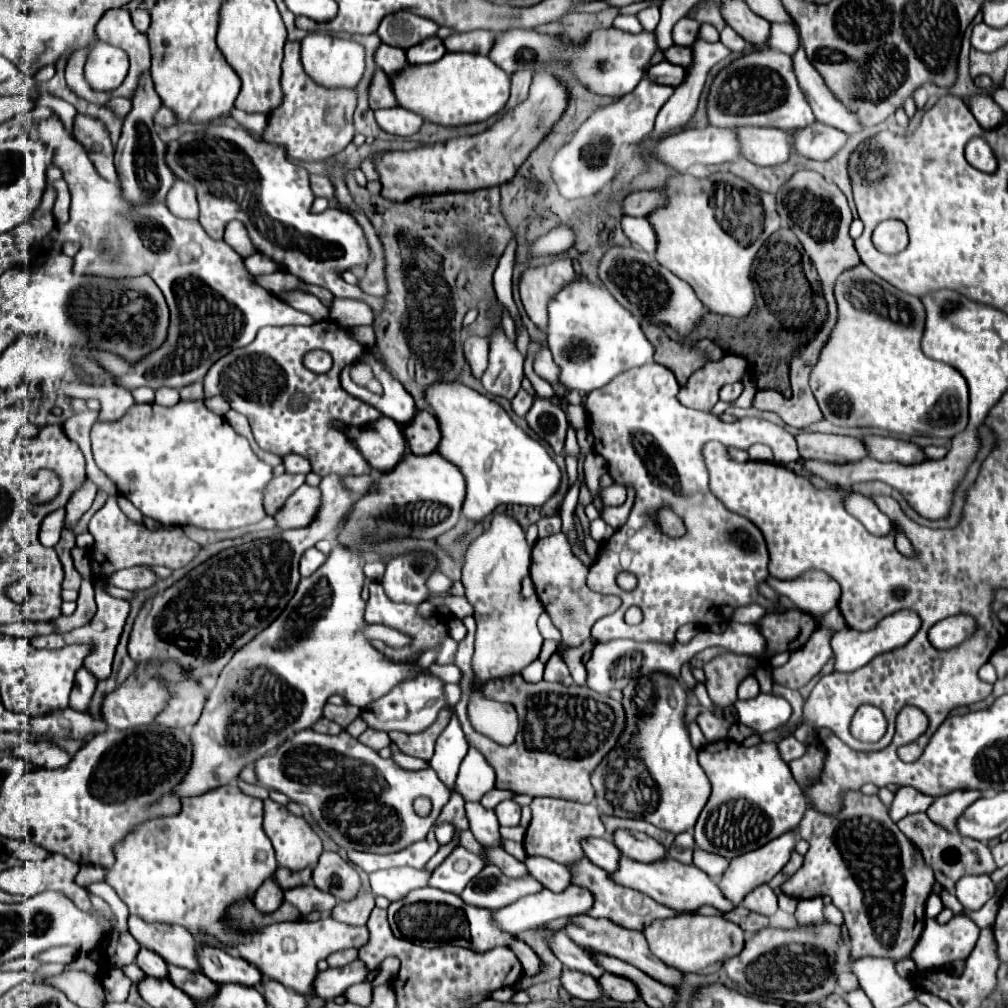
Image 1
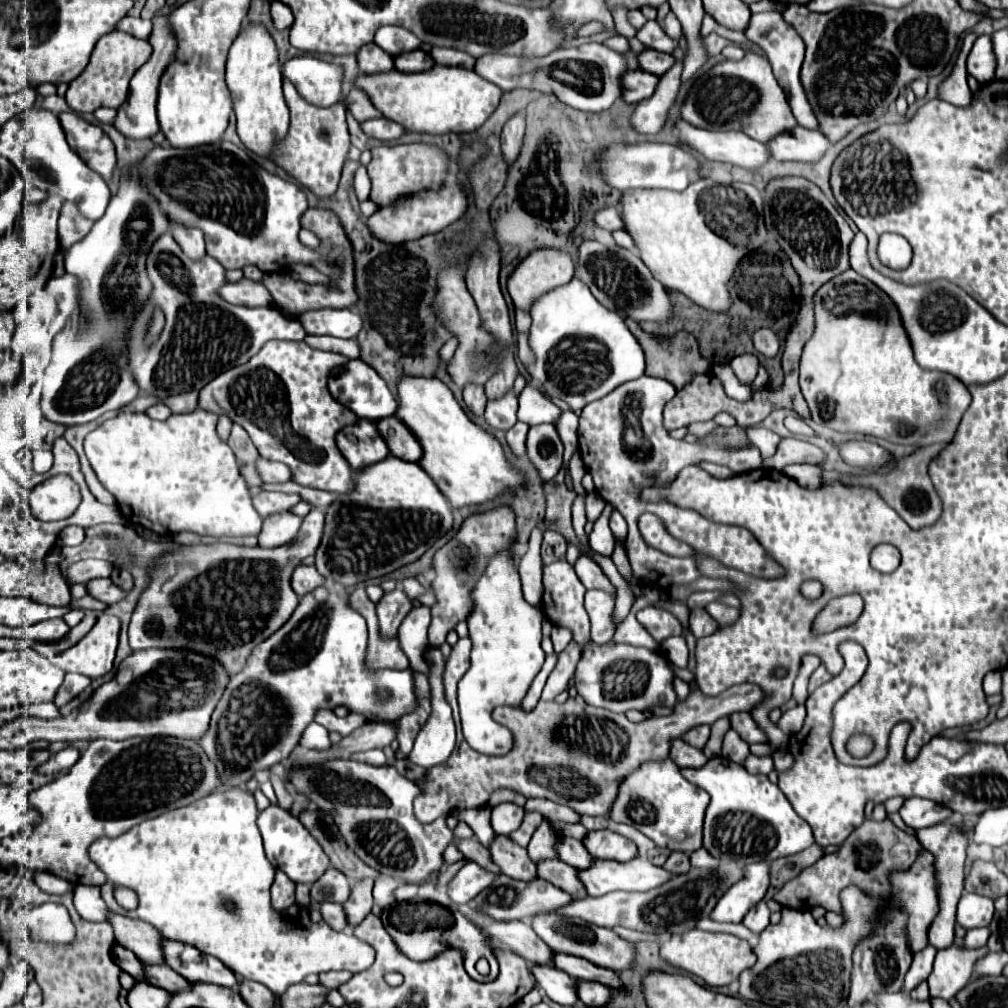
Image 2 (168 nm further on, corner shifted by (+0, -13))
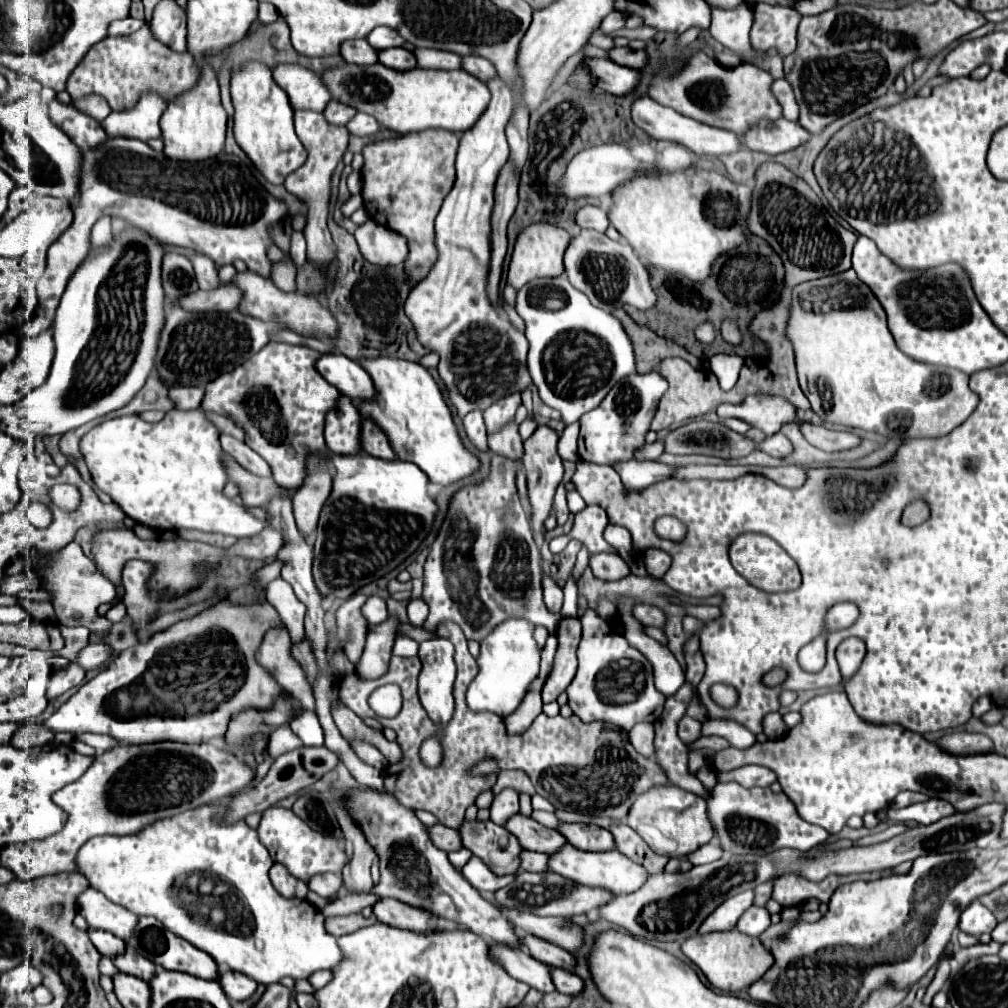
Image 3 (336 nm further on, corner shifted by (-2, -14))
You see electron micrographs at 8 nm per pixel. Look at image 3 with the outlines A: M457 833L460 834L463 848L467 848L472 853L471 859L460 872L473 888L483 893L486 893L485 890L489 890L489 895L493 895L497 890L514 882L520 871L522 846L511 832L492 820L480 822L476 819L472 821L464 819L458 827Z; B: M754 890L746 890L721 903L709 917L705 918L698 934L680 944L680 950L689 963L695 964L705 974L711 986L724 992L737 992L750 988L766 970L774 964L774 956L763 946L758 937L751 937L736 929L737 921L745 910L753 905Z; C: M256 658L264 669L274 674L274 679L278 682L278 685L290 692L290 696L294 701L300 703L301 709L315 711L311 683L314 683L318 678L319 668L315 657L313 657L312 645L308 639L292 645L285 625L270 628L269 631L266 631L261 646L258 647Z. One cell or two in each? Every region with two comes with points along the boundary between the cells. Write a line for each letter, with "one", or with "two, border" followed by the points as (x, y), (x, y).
A: two, border (472, 855), (476, 855), (498, 875), (516, 873)
B: two, border (735, 929), (711, 931), (704, 934), (698, 933)
C: two, border (292, 645), (291, 654), (304, 671), (310, 683)

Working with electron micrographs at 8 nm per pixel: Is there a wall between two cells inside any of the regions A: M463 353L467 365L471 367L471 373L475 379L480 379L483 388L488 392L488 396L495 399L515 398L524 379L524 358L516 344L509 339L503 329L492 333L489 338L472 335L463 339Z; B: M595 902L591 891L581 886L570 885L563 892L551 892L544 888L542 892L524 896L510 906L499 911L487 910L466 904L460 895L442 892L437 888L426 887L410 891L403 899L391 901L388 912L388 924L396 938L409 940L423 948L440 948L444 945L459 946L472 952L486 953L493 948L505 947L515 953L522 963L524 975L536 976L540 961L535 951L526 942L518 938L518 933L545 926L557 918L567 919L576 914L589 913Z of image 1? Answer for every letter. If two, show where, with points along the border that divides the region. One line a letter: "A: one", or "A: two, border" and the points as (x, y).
A: two, border (489, 338), (487, 367), (479, 378)
B: two, border (493, 913), (494, 921), (502, 929), (517, 935)

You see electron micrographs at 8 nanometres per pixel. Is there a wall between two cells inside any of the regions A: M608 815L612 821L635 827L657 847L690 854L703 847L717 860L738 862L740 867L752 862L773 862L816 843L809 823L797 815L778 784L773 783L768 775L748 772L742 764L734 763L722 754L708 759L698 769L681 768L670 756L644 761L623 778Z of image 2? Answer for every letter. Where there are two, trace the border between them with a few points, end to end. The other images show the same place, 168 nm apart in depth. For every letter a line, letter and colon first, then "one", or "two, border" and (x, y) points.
A: two, border (682, 768), (682, 775), (688, 781), (702, 788), (709, 796), (702, 824), (702, 846)

